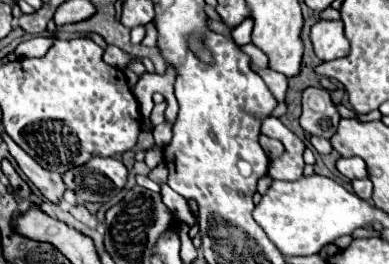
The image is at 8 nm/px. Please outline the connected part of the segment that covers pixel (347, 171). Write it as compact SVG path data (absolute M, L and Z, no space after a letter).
M342 157L342 159L338 159L336 169L338 169L344 177L348 177L350 181L352 181L352 179L364 179L364 177L368 177L368 173L366 173L366 163L364 163L360 157Z

